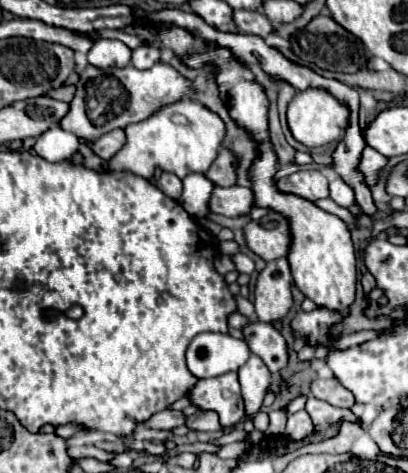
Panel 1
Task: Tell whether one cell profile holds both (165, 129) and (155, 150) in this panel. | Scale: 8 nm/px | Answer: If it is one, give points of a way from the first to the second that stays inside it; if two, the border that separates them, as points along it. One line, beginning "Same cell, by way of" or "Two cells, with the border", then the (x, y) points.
Same cell, by way of (164, 140)

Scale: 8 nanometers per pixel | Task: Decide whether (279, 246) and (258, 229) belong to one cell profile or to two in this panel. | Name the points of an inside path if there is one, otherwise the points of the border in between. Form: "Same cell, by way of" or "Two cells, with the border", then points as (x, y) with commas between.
Same cell, by way of (268, 237)

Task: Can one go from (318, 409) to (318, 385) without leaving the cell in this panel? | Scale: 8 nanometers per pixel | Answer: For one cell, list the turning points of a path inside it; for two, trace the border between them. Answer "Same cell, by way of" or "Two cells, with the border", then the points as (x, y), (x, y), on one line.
Two cells, with the border (311, 394), (315, 398), (325, 400), (325, 402), (329, 402), (329, 404), (332, 404), (333, 406), (338, 406), (339, 408), (344, 409), (351, 409)

